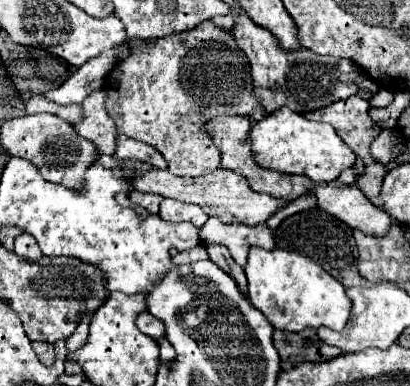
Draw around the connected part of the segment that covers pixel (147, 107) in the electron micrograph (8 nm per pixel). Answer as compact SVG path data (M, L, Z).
M209 21L185 33L153 39L153 47L149 47L149 43L145 43L145 47L137 47L137 51L111 69L111 75L105 83L105 107L119 125L119 133L153 145L165 157L169 165L167 169L181 177L207 175L221 163L221 151L215 147L209 131L205 129L207 121L219 115L243 115L253 121L261 121L265 117L263 107L257 103L251 91L253 83L247 55L237 47L229 31L219 29Z

